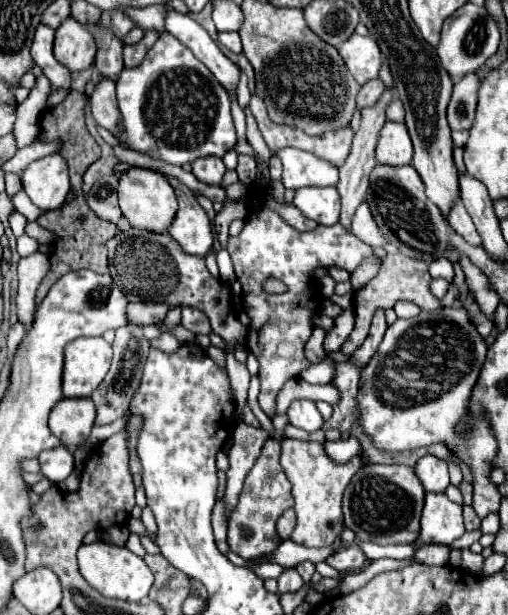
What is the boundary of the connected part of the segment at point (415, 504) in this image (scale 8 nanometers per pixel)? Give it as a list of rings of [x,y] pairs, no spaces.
[[[366,463],[348,483],[342,499],[344,523],[354,531],[358,541],[376,545],[412,543],[420,531],[420,511],[424,505],[424,489],[412,467],[404,465],[370,465]]]

